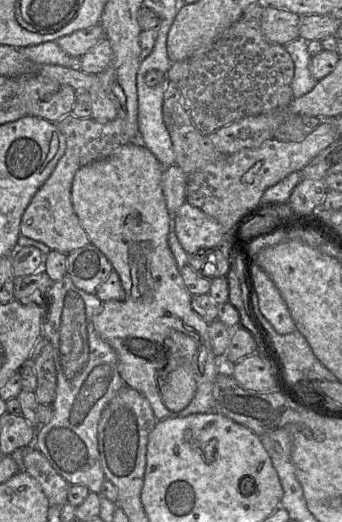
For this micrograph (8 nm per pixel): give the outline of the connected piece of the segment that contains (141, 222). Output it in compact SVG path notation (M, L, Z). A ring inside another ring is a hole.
M127 143L107 158L80 168L71 186L73 209L85 230L90 243L97 247L110 261L118 273L125 290L125 300L103 302L101 311L94 318L98 335L116 352L118 370L125 384L138 390L149 401L155 418L185 417L190 414L214 412L213 387L222 366L222 356L214 353L209 337L208 325L192 308L192 294L187 290L176 260L168 245L168 235L173 229L173 215L167 209L162 190L163 165L145 146ZM180 331L196 344L192 357L196 391L191 402L181 411L169 410L161 397L158 383L159 372L163 380L176 368L176 345L171 333Z

